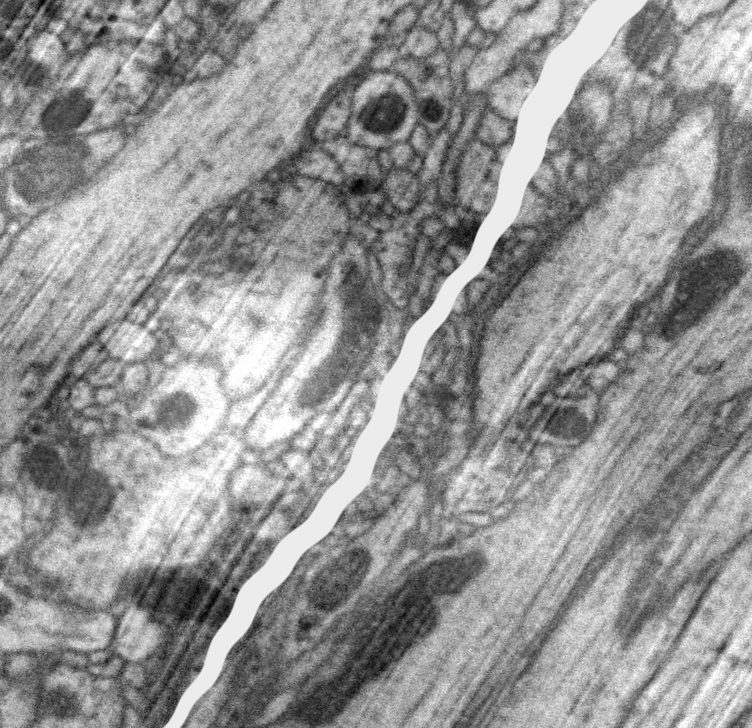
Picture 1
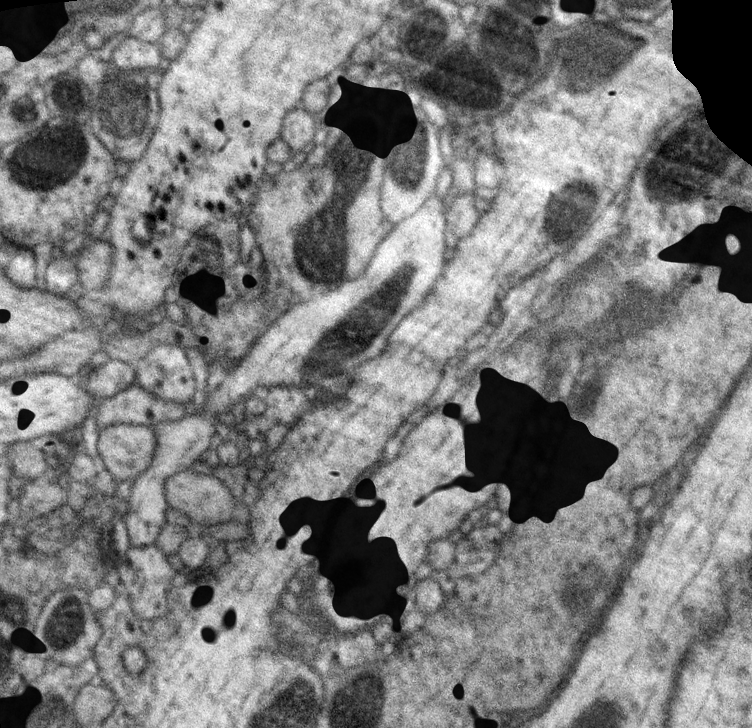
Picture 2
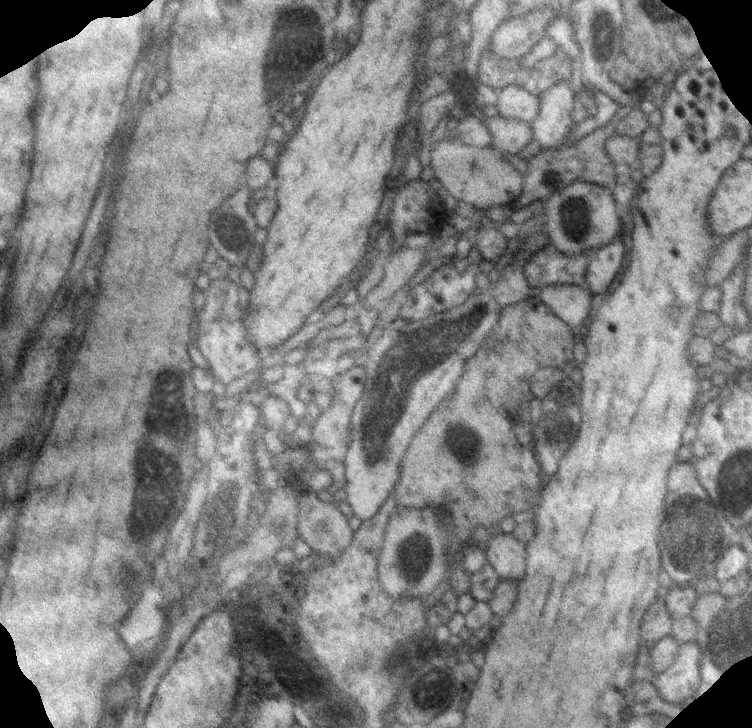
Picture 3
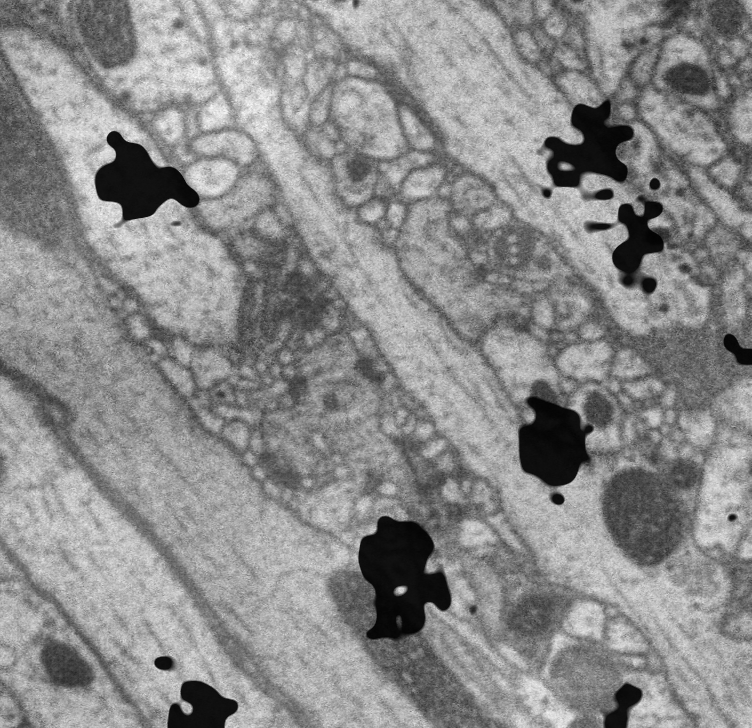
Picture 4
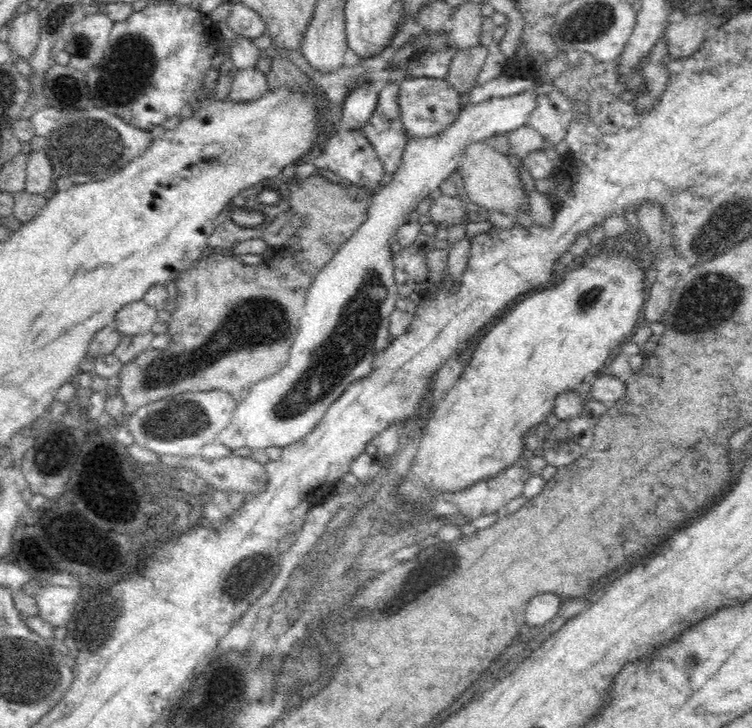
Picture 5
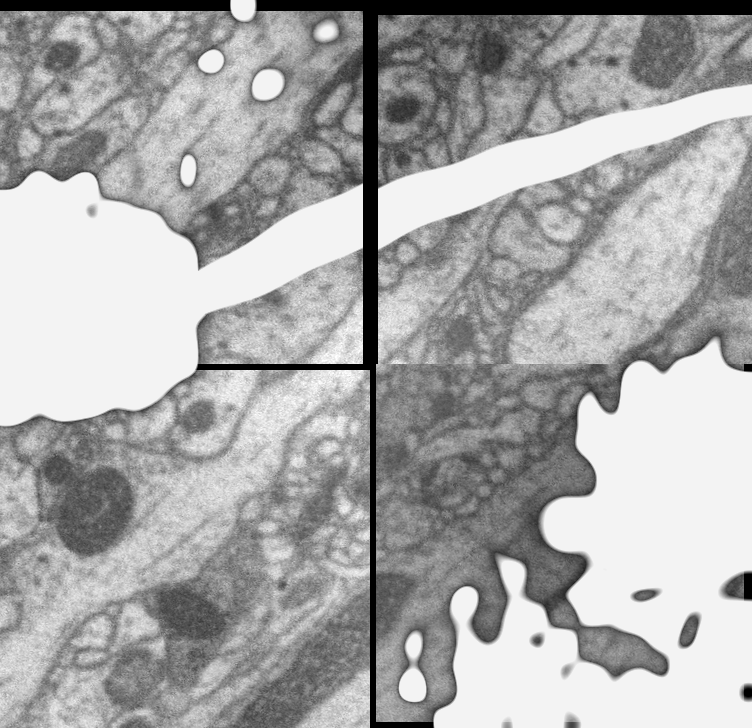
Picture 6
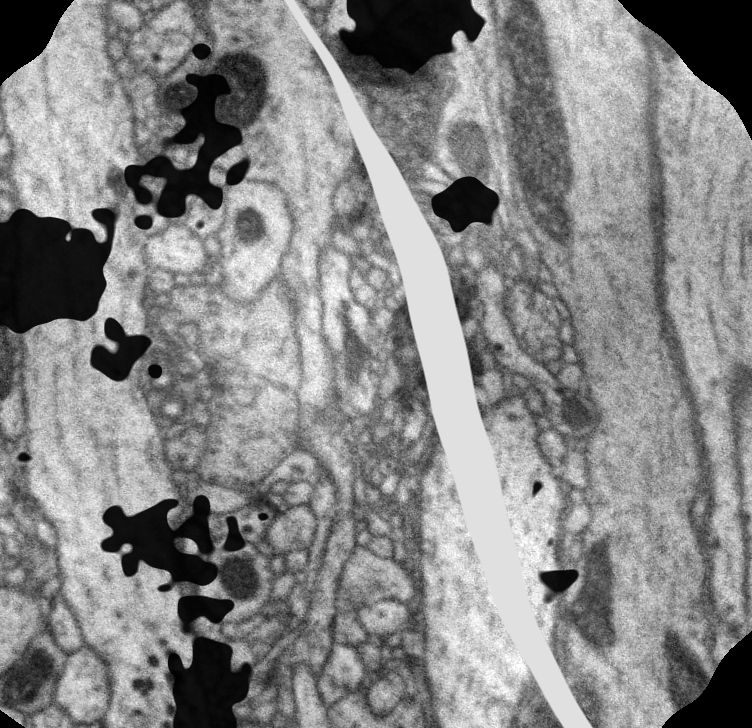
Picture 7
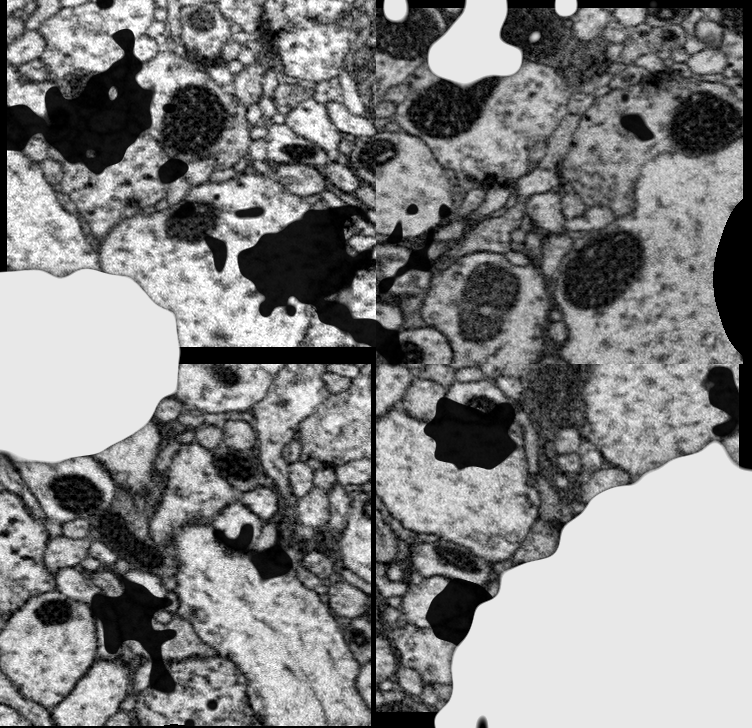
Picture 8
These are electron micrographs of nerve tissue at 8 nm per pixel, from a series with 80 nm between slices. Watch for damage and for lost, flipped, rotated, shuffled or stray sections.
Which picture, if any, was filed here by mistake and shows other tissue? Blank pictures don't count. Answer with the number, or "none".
8

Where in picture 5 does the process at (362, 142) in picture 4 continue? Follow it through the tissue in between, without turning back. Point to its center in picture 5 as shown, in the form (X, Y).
(428, 106)

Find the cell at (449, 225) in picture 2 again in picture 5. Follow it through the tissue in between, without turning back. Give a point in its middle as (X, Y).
(242, 474)

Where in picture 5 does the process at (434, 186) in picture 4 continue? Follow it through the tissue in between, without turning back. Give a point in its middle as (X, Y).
(349, 155)

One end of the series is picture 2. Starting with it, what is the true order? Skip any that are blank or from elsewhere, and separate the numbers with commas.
2, 5, 3, 1, 7, 6, 4

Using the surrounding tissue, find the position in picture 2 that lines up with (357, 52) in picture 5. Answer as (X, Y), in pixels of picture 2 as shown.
(64, 386)

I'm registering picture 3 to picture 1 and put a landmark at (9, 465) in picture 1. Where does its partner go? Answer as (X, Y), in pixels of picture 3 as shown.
(456, 717)

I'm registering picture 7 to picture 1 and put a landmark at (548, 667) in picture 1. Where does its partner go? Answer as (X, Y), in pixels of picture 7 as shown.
(682, 210)

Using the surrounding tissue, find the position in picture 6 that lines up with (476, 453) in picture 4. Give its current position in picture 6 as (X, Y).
(268, 470)

